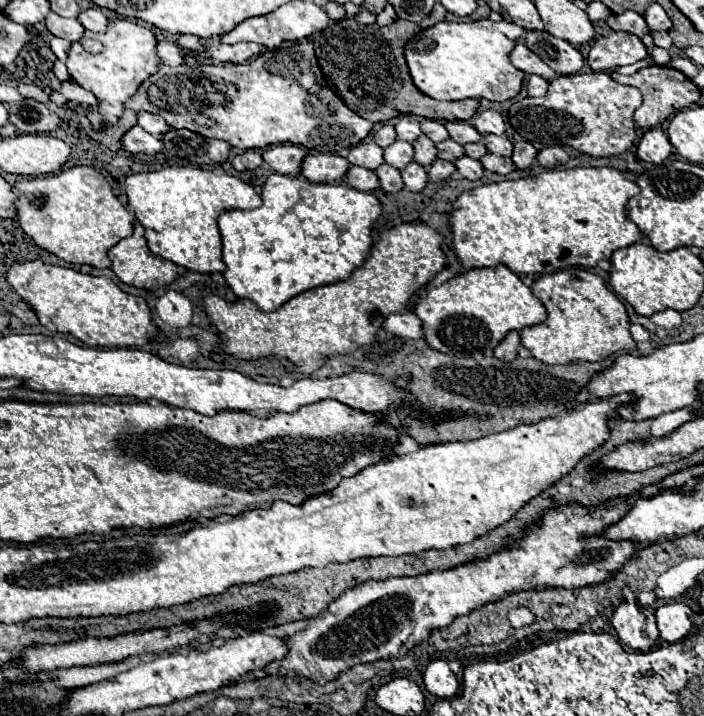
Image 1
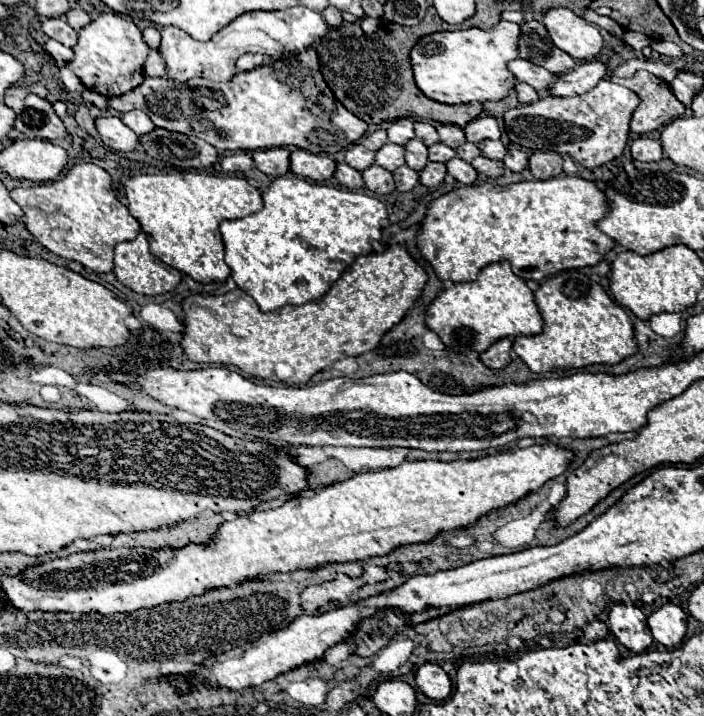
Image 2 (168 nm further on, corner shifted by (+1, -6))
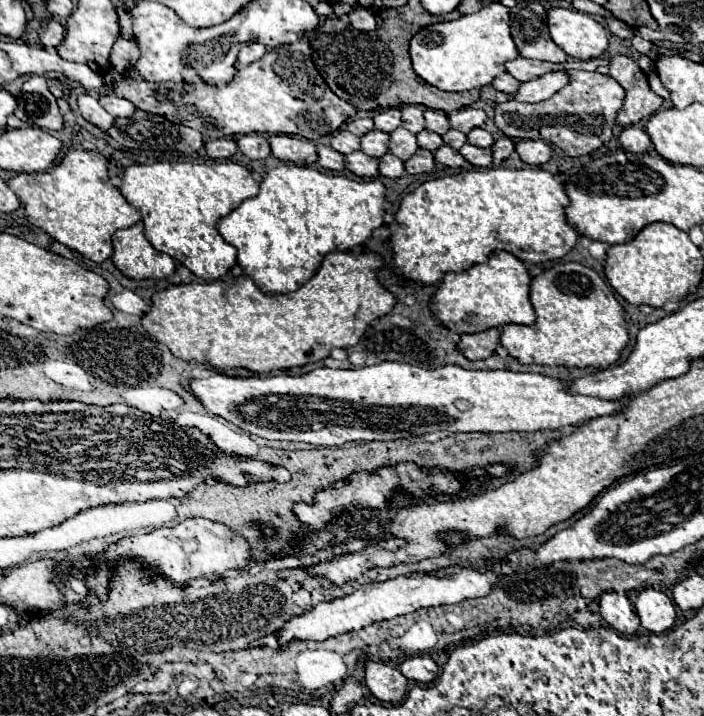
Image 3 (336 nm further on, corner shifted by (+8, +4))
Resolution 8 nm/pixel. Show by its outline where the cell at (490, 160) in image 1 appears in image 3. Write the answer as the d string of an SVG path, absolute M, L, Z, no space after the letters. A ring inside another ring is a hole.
M464 144L460 148L460 154L476 168L488 168L492 164L492 150L490 148L478 148L472 144Z

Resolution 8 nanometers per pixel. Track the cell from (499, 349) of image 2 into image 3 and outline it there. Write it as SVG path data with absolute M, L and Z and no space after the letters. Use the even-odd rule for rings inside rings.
M488 328L484 332L476 332L476 334L462 334L456 348L468 360L486 360L494 354L498 340L500 340L498 328Z

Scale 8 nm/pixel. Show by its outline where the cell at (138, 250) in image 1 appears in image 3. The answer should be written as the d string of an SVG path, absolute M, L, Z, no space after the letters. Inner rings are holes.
M138 222L132 228L116 230L112 236L114 264L116 268L134 280L144 278L168 278L176 270L174 258L158 252L144 236L144 224Z

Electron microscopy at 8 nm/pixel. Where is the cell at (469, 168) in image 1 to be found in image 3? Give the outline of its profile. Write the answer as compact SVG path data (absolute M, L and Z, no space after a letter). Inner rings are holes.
M440 146L436 152L434 152L434 158L436 158L436 162L440 162L440 164L444 164L444 166L450 166L450 168L460 168L466 160L460 156L460 152L458 150L454 150L454 148L450 148L450 146Z

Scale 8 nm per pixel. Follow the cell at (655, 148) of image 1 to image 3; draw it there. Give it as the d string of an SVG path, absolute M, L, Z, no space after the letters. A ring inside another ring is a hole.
M626 126L620 136L618 136L622 148L626 152L632 152L632 154L642 154L648 150L648 146L652 144L650 142L650 136L642 130L642 128L636 128L636 126Z

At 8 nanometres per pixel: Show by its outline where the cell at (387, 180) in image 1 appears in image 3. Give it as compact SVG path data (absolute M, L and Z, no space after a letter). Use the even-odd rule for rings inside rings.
M360 150L346 154L344 162L346 162L346 168L360 178L376 178L378 176L378 158L366 156Z

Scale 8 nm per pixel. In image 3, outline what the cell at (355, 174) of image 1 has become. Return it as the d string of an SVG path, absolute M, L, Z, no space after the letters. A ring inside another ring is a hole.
M316 144L316 152L318 152L318 164L326 170L344 170L344 156L336 150L332 150L330 146L324 144Z

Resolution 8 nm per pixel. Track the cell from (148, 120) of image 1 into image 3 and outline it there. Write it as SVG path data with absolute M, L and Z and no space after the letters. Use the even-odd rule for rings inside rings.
M112 92L100 94L100 96L98 96L98 102L100 102L102 108L104 108L106 112L110 112L112 116L124 116L124 118L128 118L128 116L132 116L132 112L136 110L132 102L124 100L124 98L118 98L118 96L112 94Z

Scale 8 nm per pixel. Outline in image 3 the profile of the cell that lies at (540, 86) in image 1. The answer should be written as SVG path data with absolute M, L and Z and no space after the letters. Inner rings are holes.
M504 72L504 74L496 76L496 78L492 80L492 84L490 84L490 86L492 86L492 88L496 88L496 90L500 90L500 92L504 92L504 94L514 94L514 92L518 90L520 82L518 82L514 76L510 76L508 72Z

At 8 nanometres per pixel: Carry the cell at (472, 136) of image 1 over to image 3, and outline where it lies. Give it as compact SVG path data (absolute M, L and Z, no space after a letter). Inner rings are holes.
M426 108L426 110L424 110L424 120L426 120L426 128L432 130L432 132L436 132L436 134L440 134L440 136L446 134L448 128L450 128L448 116L446 116L444 112L440 112L440 110L430 110L430 108Z

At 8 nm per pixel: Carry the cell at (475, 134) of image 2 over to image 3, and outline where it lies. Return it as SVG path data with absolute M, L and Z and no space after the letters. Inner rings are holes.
M460 108L456 112L448 114L450 126L468 134L472 128L484 128L486 124L486 112L478 108Z

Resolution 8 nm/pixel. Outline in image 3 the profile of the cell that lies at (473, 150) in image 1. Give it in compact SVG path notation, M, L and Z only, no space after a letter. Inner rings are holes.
M450 128L450 130L442 136L442 140L444 140L444 144L452 146L454 150L458 150L458 148L462 148L462 144L466 144L466 134L462 134L462 132Z

